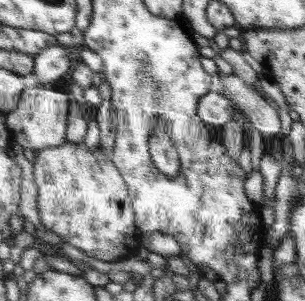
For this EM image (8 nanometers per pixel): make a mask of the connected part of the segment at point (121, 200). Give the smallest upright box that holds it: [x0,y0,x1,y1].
[33,141,143,262]

